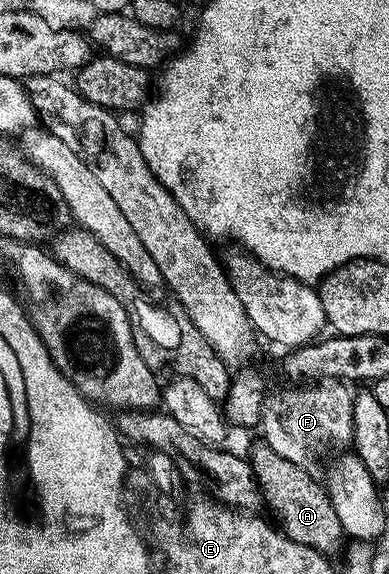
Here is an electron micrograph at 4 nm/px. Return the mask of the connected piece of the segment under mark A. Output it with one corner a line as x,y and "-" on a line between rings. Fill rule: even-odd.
266,442
258,445
250,454
252,472
256,478
256,486
260,489
263,502
268,502
270,510
276,514
275,522
286,537
314,549
329,557
335,556
345,546
346,536
342,529
342,521
338,521
338,513
334,513
334,505
330,501
325,484
314,479
307,466
292,463
286,457
278,457
274,449

